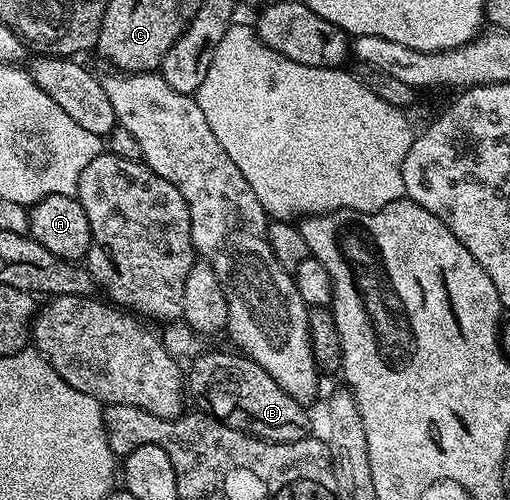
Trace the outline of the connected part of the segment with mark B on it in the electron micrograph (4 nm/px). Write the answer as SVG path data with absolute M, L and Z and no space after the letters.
M211 350L200 353L198 357L190 363L191 371L188 369L185 374L185 386L195 398L200 398L204 402L206 409L212 418L218 418L226 426L232 426L234 430L245 430L248 434L254 434L257 438L263 438L266 442L292 442L308 437L311 426L311 418L306 414L304 403L293 400L261 364L257 364L253 359L244 356L242 353L234 352L229 354L225 350Z

